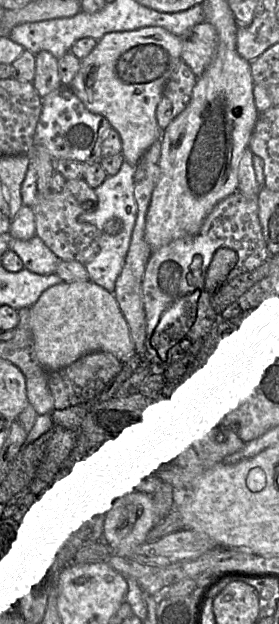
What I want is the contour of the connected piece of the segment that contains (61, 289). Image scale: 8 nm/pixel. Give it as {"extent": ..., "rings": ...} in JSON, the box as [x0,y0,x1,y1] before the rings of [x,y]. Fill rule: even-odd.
{"extent":[29,282,147,371],"rings":[[[63,282],[46,290],[38,302],[30,308],[29,325],[33,333],[37,358],[47,371],[60,371],[79,359],[95,353],[117,355],[126,360],[134,371],[147,364],[145,346],[136,347],[117,297],[95,282]]]}

